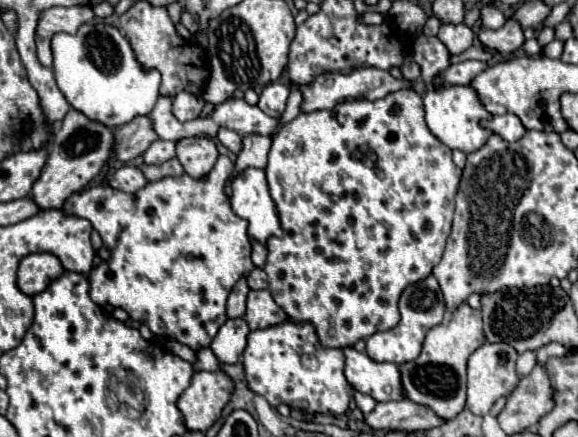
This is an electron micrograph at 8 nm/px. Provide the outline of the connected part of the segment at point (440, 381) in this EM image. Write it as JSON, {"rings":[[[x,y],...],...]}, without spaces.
{"rings":[[[462,304],[454,314],[446,316],[442,324],[434,326],[422,344],[422,352],[416,360],[398,366],[404,398],[414,404],[428,406],[442,420],[452,420],[466,406],[466,362],[468,356],[484,342],[482,314]]]}

